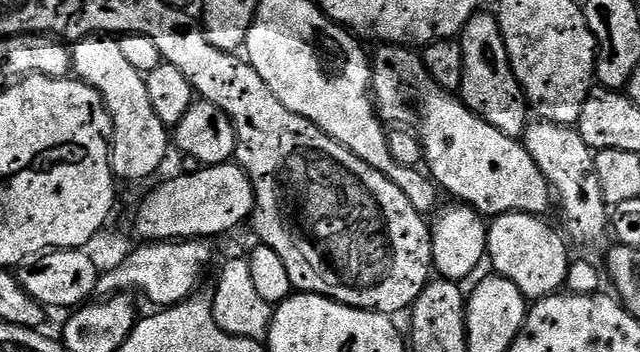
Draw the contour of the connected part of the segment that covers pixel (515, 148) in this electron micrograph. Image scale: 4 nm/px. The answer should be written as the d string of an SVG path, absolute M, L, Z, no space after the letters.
M382 45L377 48L379 51L372 55L372 98L374 106L378 113L378 118L383 124L393 125L398 129L406 129L412 132L422 144L422 157L424 160L425 170L431 179L438 184L443 192L446 191L450 195L455 195L459 204L473 208L483 217L493 217L495 215L507 215L508 213L524 213L525 215L545 216L546 210L549 209L550 203L552 207L552 192L549 181L544 177L544 173L540 173L540 169L536 165L536 161L532 161L532 157L528 153L526 146L521 143L515 136L500 133L500 129L493 127L486 119L474 114L461 98L455 97L451 92L445 91L440 85L436 85L436 81L432 81L432 73L428 73L428 69L424 65L421 54L417 50L409 47L399 47L397 45Z

